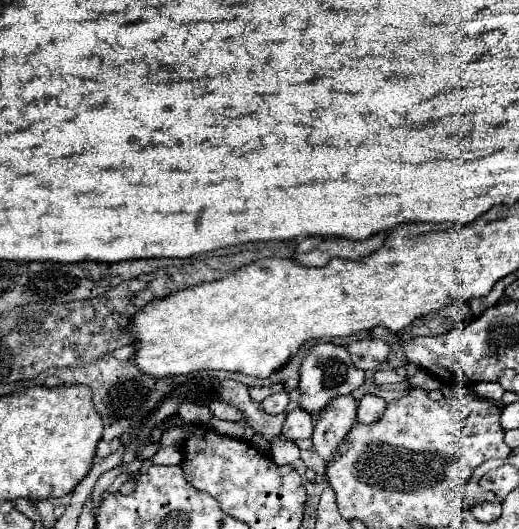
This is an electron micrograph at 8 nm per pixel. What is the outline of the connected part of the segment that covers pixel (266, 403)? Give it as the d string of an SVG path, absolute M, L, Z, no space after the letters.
M279 392L279 394L267 396L267 398L261 402L261 408L263 408L267 414L281 414L281 412L285 412L287 402L289 402L289 394L287 394L287 392Z

